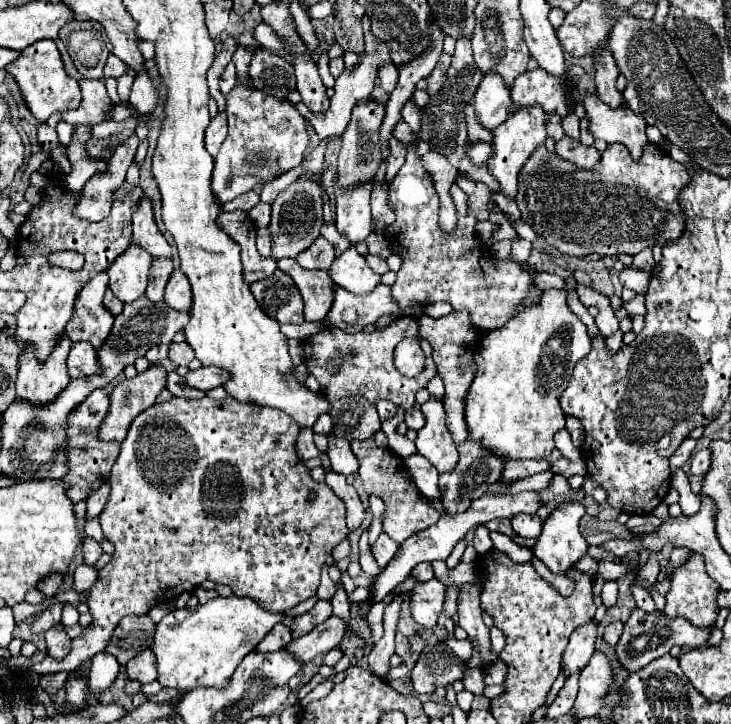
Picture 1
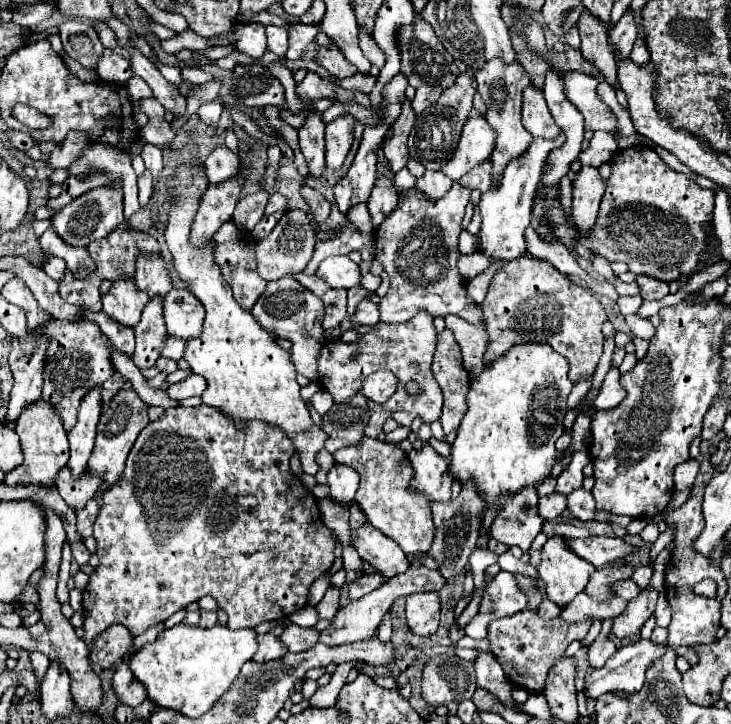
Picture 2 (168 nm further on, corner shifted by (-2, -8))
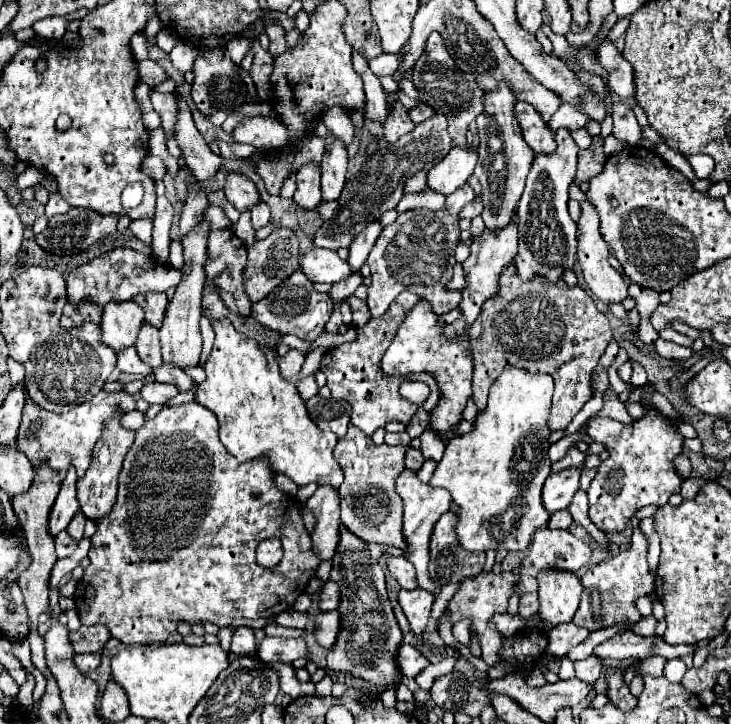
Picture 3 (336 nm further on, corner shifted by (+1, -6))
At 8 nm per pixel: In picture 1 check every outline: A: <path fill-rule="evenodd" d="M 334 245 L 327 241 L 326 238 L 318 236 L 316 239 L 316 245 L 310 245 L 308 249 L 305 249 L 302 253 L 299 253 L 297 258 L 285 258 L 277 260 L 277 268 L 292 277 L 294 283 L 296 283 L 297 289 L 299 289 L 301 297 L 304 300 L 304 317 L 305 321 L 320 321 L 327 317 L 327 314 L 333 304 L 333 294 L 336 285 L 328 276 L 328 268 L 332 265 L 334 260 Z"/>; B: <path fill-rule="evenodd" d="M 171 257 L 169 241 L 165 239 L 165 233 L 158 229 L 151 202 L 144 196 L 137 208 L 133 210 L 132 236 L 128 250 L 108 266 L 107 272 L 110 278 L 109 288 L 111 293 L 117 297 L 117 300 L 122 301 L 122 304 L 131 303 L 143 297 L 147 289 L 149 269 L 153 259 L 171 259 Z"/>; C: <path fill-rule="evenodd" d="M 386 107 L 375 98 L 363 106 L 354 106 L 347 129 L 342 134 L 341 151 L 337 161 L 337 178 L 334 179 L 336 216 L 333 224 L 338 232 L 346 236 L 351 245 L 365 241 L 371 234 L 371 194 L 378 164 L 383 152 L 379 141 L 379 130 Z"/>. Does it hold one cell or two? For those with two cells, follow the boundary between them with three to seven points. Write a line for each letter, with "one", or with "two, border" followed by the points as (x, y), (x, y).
A: two, border (297, 258), (297, 261), (304, 268), (323, 268), (327, 270)
B: two, border (131, 243), (133, 242), (143, 248), (153, 258)
C: two, border (337, 178), (338, 183), (342, 186), (348, 186), (360, 181), (372, 183)

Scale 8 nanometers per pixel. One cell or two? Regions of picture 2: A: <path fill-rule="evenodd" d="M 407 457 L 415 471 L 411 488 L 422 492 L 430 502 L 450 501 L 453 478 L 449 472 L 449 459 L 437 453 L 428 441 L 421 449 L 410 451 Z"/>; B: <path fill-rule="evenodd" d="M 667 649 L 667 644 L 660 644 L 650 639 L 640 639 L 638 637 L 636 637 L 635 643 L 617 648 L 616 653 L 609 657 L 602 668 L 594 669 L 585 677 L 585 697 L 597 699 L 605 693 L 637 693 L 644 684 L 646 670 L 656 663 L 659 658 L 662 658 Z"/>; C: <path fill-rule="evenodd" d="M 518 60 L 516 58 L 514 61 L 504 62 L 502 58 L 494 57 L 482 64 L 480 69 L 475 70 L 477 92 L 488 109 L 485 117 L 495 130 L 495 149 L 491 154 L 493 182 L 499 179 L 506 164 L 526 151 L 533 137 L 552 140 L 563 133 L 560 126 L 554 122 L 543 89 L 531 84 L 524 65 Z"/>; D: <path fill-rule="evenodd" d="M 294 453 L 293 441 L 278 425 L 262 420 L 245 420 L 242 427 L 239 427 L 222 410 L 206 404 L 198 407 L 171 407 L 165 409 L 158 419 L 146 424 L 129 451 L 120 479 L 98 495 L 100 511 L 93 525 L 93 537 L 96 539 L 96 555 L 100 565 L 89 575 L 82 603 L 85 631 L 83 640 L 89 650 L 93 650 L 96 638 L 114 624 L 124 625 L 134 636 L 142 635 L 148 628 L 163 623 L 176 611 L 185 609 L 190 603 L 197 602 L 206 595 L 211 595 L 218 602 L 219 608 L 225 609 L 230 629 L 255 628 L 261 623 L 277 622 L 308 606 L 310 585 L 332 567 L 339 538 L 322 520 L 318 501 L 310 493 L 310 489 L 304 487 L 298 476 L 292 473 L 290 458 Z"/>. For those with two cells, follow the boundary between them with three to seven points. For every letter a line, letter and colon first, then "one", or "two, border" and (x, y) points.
A: one
B: one
C: two, border (530, 84), (522, 91), (520, 120), (533, 136)
D: one

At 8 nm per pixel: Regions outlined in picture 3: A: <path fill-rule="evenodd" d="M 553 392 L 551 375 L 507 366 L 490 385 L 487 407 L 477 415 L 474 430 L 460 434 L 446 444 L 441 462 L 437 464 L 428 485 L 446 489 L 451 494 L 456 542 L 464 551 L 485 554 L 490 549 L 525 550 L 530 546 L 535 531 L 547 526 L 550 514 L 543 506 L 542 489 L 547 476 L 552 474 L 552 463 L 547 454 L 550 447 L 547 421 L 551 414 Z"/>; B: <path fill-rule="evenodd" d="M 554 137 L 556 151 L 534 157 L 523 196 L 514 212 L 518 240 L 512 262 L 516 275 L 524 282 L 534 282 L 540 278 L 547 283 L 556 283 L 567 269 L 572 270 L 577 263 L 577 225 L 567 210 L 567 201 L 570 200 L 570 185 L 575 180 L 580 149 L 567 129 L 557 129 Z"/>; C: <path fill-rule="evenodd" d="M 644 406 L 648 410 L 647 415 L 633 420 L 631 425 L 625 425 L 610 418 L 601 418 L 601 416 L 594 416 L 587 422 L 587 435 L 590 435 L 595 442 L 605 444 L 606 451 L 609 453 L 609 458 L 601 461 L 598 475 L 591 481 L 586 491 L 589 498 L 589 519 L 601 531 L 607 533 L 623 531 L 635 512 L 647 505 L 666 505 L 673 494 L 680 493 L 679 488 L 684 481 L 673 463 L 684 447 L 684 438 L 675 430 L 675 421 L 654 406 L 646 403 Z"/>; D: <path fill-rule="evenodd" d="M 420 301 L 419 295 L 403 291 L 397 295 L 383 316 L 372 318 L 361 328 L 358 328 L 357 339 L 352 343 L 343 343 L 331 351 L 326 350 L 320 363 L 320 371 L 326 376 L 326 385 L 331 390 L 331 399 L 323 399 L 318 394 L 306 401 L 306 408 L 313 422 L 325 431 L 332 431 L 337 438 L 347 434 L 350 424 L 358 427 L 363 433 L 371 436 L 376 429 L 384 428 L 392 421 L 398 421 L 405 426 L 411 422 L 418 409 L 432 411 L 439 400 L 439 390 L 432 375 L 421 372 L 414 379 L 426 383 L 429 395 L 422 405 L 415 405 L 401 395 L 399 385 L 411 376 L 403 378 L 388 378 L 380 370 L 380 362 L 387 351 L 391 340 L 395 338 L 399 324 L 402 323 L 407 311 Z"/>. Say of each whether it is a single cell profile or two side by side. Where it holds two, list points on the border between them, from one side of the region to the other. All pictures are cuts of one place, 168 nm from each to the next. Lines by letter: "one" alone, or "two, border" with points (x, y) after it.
A: one
B: one
C: one
D: two, border (331, 398), (342, 399), (348, 404), (351, 408), (350, 423)

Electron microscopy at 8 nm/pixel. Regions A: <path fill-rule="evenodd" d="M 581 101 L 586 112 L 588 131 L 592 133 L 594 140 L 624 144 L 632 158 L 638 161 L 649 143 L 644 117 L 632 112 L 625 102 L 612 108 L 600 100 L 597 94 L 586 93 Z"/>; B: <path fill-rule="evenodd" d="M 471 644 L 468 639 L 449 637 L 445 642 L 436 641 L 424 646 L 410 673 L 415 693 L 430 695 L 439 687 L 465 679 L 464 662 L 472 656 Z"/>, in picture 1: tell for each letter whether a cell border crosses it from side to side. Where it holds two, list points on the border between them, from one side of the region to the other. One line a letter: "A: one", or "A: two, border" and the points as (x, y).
A: one
B: two, border (445, 642), (453, 652), (463, 662)

